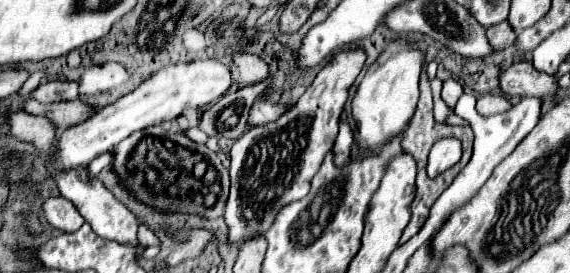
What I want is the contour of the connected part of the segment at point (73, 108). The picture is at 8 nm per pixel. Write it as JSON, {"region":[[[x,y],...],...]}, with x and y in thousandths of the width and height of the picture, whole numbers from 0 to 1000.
{"region":[[[44,366],[40,403],[61,425],[86,432],[100,469],[125,469],[139,447],[156,440],[167,418],[167,396],[160,381],[149,381],[146,366],[125,366],[125,374],[93,374],[93,381],[72,381],[65,366]]]}

